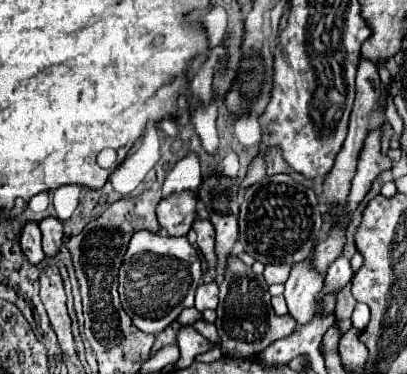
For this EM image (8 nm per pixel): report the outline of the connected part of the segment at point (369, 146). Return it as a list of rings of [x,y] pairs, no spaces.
[[[377,127],[377,129],[369,131],[363,141],[363,149],[361,149],[359,161],[357,161],[357,171],[351,179],[351,191],[349,191],[349,197],[343,207],[343,211],[347,215],[351,215],[359,207],[363,197],[369,193],[375,177],[391,167],[391,159],[381,153],[381,135],[383,135],[383,129]]]

